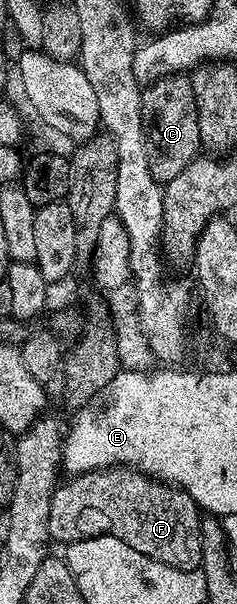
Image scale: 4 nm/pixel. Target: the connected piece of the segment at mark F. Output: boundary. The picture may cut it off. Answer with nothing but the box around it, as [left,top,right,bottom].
[50,468,203,570]

